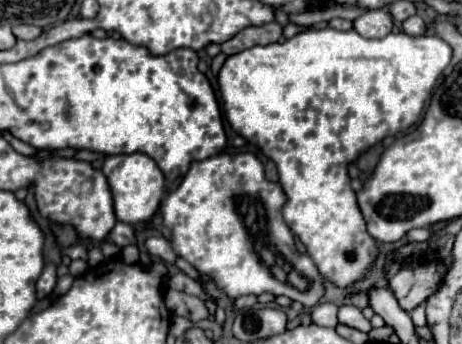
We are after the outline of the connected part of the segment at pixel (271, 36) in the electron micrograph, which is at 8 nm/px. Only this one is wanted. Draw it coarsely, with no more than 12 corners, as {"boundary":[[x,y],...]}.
{"boundary":[[273,21],[247,27],[221,45],[229,57],[253,45],[277,43],[283,27]]}

